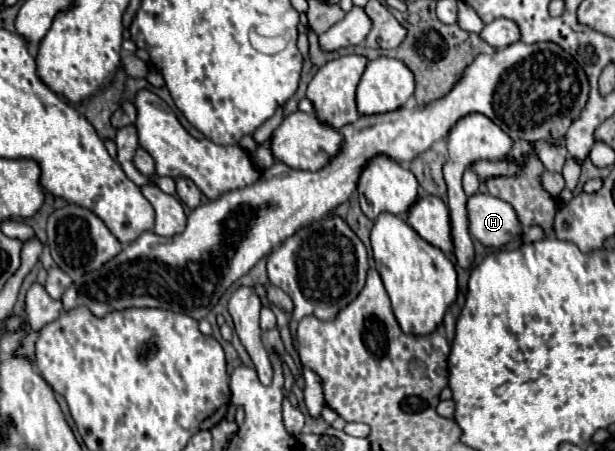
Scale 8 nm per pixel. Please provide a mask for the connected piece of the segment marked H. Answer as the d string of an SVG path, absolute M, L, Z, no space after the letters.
M476 194L468 198L470 234L484 246L502 248L522 238L522 226L516 218L516 210L508 202L490 196Z

